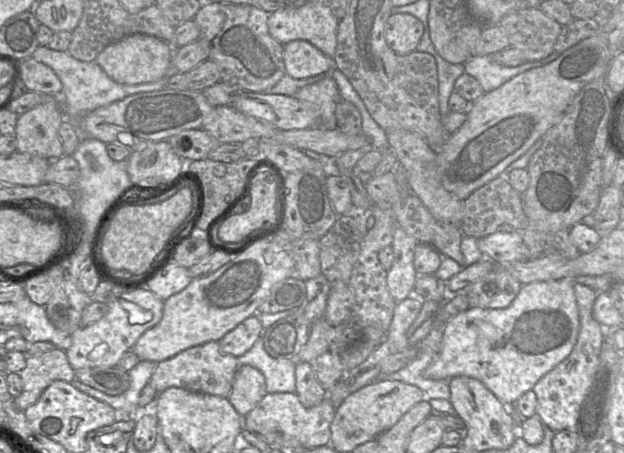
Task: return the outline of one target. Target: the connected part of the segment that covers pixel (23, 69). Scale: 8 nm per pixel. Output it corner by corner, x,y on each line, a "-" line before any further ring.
32,56
22,60
18,65
19,79
29,91
42,92
61,97
62,82
47,65
38,62

